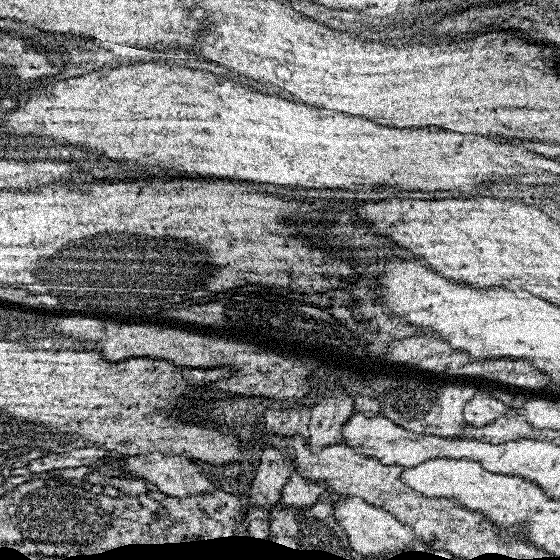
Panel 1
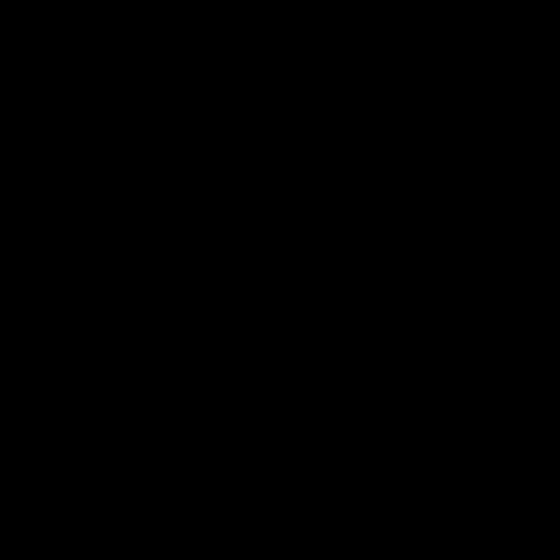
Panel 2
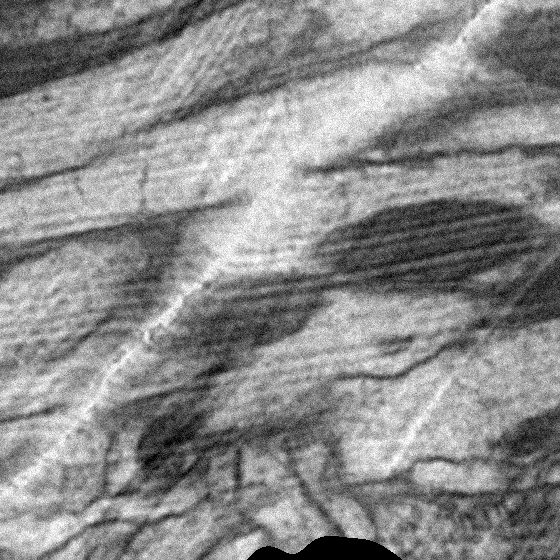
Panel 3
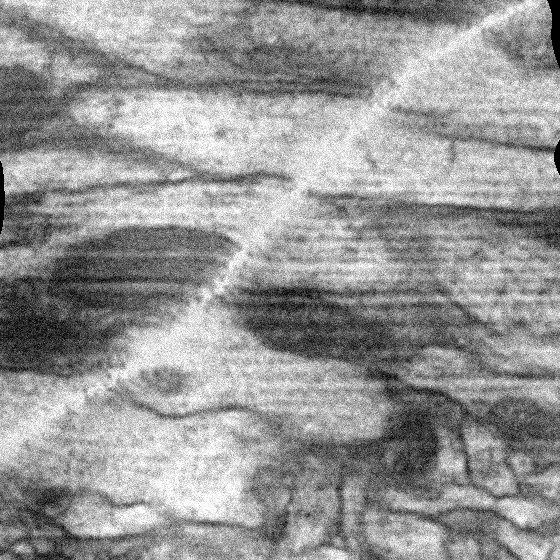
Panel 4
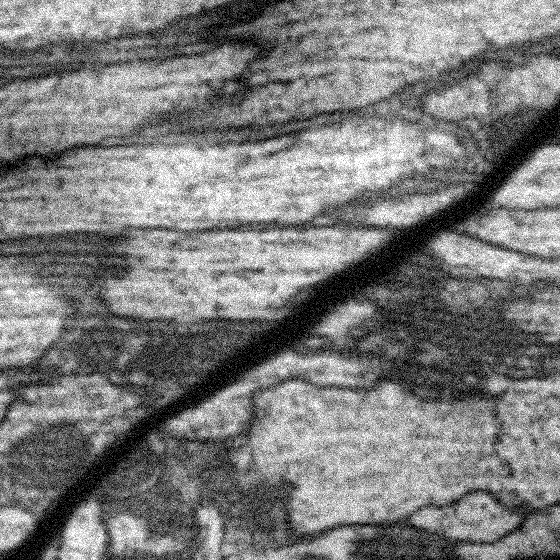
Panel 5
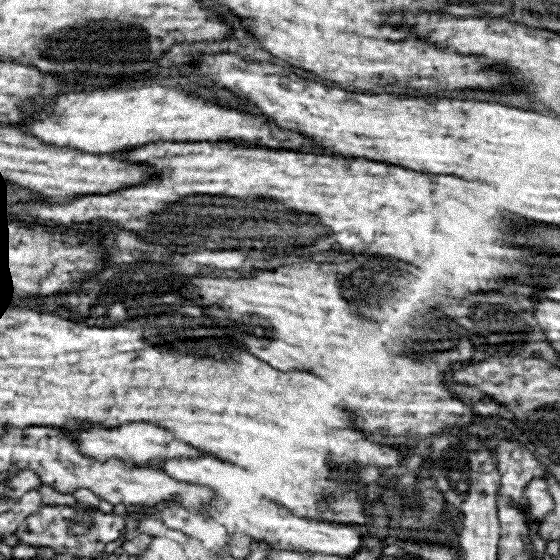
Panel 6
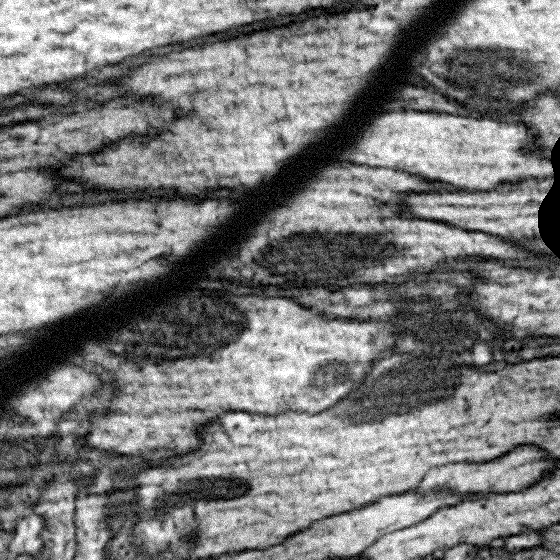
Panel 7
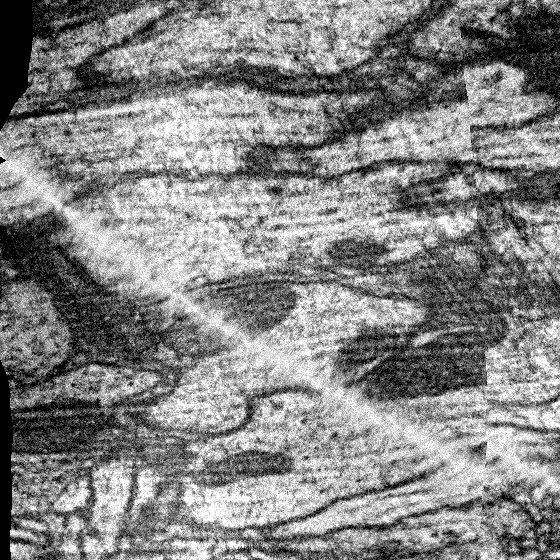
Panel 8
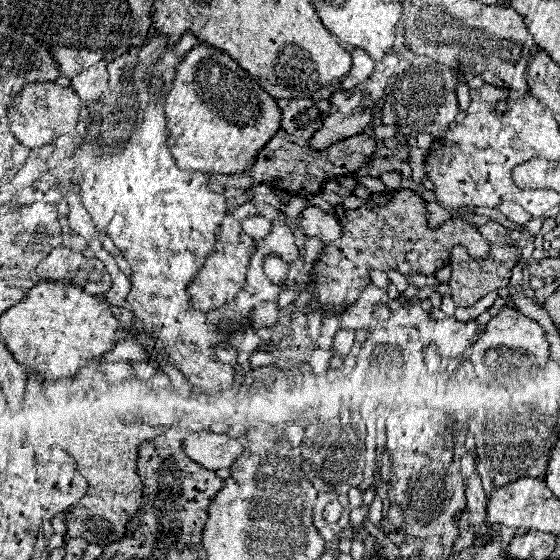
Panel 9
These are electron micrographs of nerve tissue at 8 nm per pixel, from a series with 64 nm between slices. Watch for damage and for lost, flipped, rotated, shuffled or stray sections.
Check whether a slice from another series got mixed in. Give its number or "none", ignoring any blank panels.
9

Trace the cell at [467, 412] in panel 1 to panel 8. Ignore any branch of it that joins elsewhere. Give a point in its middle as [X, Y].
[75, 498]

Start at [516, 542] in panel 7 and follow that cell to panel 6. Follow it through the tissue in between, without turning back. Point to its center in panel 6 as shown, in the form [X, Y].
[48, 495]

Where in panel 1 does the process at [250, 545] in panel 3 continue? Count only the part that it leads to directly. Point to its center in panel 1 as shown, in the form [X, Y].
[369, 531]

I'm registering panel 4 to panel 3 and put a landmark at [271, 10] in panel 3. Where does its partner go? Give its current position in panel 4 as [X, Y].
[246, 16]

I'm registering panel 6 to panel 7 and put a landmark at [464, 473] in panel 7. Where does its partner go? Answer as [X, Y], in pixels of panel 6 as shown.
[132, 432]

